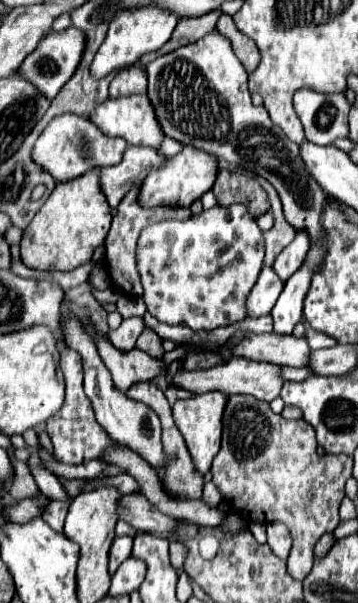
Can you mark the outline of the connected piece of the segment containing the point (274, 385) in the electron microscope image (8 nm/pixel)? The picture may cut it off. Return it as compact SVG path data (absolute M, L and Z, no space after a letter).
M231 357L229 363L205 369L205 371L181 371L173 377L173 385L177 387L185 387L193 393L205 393L205 391L223 391L225 395L229 393L247 393L253 397L259 397L261 401L273 401L281 387L285 385L285 379L281 375L283 365L275 365L275 363L259 363L259 361L249 361L245 357Z

